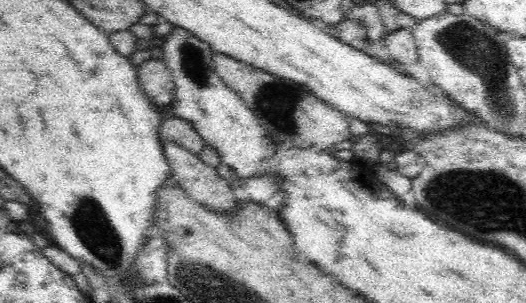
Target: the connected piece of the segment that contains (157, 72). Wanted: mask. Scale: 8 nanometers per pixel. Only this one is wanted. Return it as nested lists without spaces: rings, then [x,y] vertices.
[[[149,59],[136,66],[138,81],[156,106],[173,102],[175,98],[175,81],[171,71],[161,59]]]

